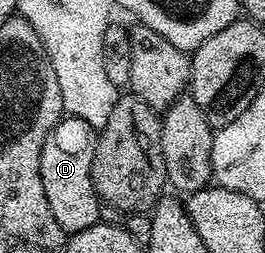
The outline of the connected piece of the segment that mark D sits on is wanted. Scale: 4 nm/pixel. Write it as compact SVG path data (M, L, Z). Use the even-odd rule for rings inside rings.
M66 115L49 131L47 142L43 142L43 194L47 194L47 206L51 206L55 222L59 222L59 226L66 234L87 230L102 219L103 204L91 178L97 137L98 133L83 118Z

